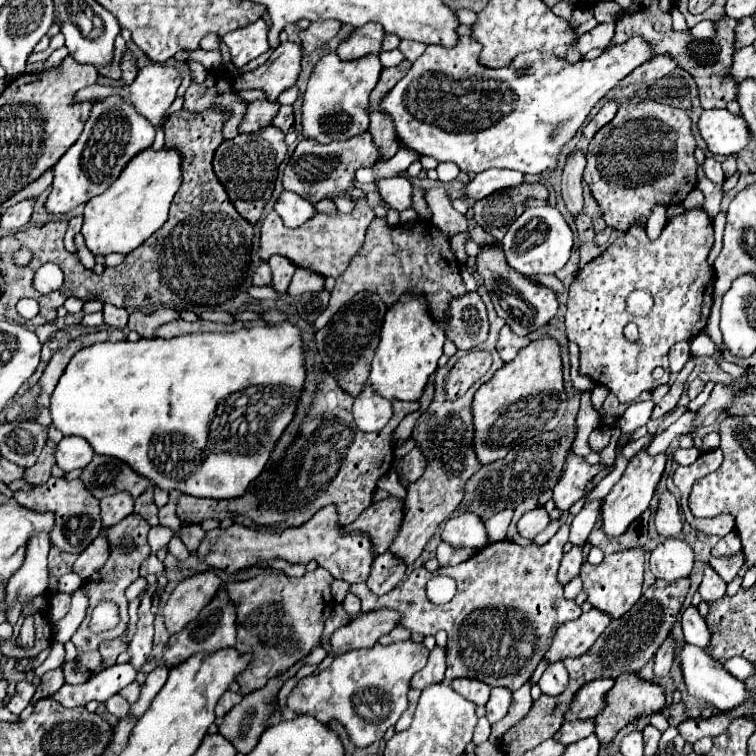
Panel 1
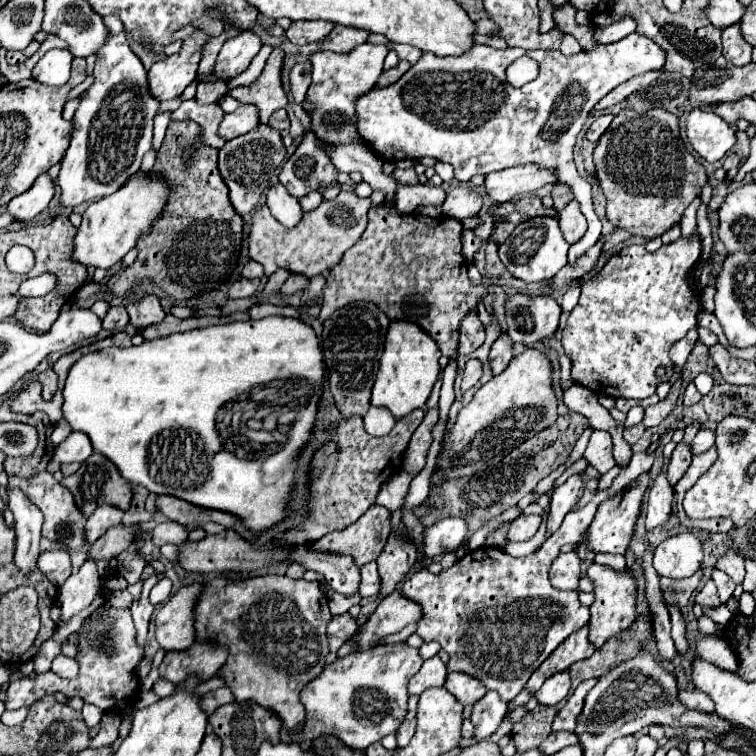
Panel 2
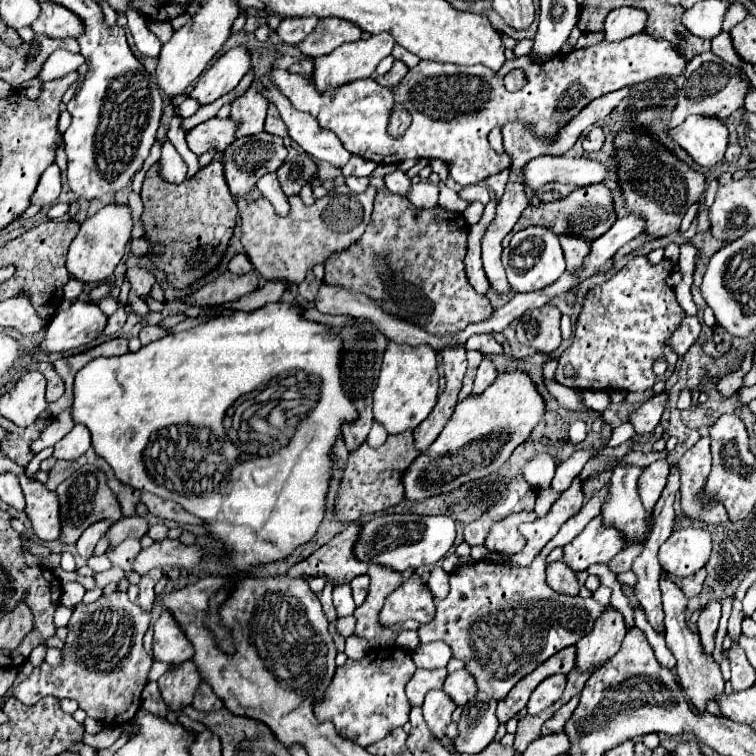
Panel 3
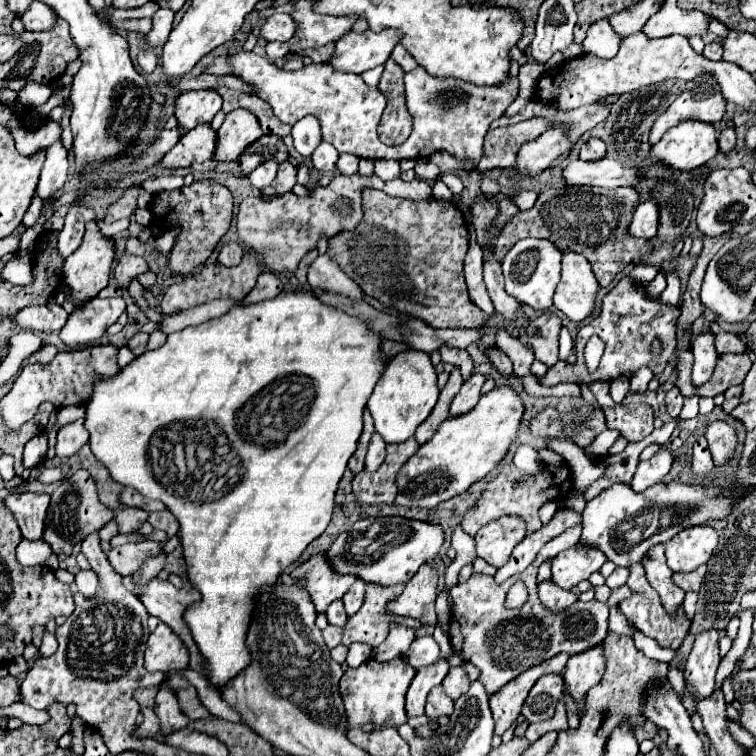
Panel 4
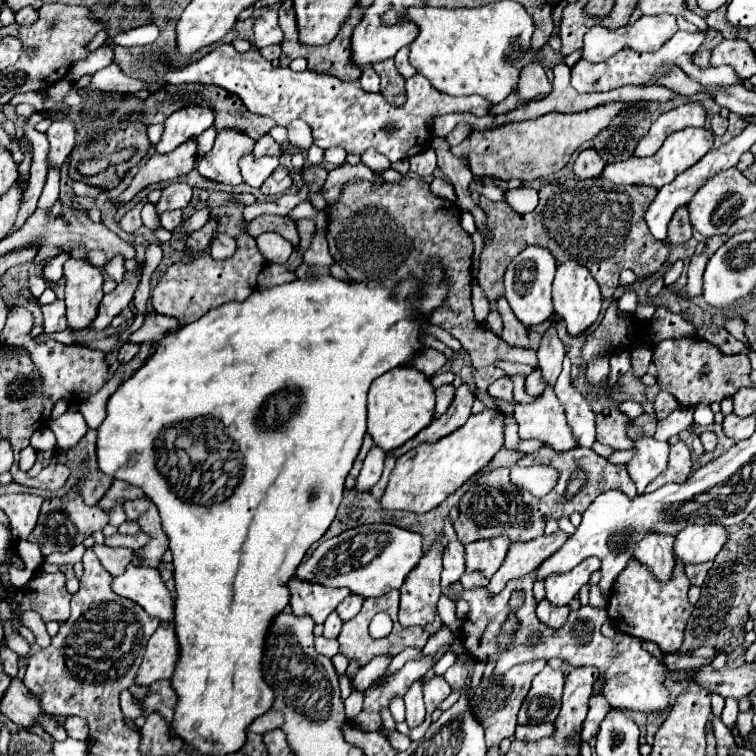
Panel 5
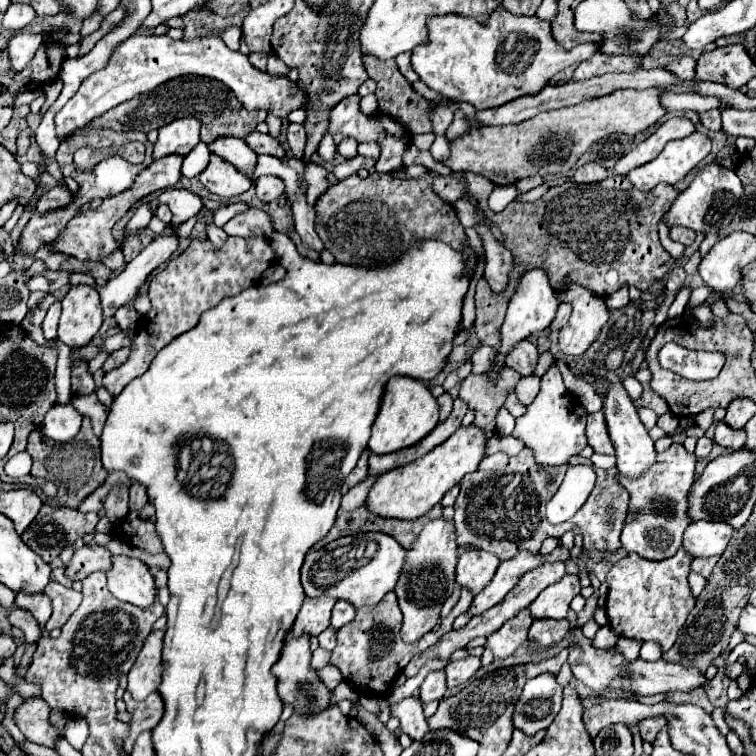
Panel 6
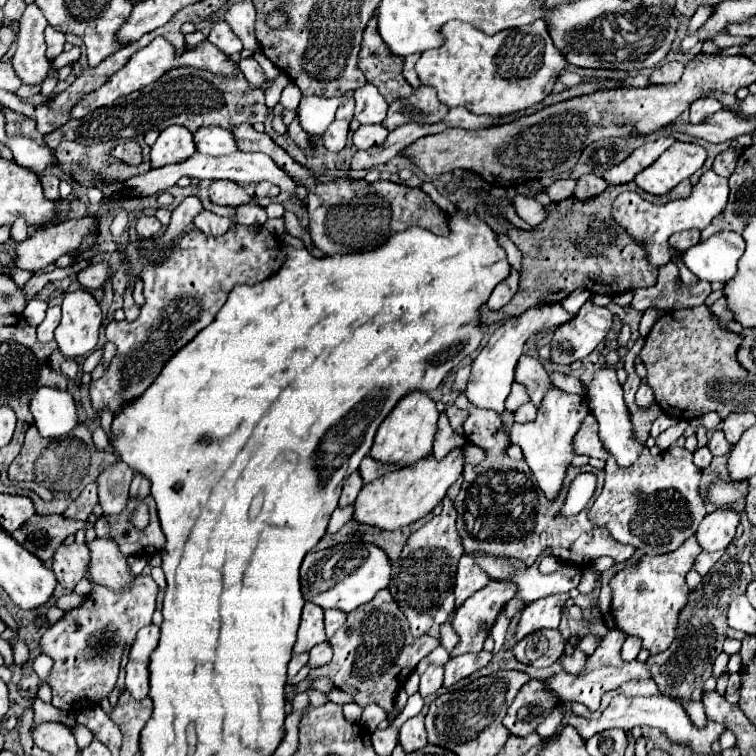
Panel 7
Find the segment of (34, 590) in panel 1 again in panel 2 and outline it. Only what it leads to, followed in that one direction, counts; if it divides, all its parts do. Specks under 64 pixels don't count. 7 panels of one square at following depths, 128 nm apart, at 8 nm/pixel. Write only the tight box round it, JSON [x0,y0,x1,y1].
[8,488,42,572]

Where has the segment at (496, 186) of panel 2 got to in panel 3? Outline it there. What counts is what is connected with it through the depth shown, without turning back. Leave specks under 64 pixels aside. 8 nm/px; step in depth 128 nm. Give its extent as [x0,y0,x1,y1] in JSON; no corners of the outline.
[524,156,608,188]

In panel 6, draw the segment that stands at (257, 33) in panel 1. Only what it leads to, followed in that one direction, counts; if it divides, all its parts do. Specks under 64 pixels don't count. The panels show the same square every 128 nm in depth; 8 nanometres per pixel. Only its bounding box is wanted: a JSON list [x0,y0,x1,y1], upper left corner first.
[154,118,200,158]

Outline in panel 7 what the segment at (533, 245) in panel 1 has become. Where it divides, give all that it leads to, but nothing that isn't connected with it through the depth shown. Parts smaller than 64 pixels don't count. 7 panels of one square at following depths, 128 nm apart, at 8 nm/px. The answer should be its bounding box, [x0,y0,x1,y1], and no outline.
[466,304,572,412]

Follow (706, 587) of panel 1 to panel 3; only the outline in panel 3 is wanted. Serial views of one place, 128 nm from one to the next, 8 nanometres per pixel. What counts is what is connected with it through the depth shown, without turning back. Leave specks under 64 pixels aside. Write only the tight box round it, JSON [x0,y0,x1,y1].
[698,604,720,654]

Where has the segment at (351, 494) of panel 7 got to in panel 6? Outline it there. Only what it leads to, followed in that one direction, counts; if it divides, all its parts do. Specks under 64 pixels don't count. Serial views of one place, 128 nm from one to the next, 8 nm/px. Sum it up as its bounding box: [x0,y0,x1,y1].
[342,450,370,494]

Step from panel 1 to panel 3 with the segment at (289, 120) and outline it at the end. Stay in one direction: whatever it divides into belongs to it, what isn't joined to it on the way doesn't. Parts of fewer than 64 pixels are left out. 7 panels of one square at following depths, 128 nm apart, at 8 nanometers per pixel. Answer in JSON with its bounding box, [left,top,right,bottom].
[264,104,288,138]

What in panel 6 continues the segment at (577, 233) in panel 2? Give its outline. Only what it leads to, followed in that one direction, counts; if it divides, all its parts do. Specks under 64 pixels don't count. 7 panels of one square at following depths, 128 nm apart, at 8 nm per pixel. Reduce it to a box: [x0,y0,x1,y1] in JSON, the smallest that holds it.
[556,284,608,356]

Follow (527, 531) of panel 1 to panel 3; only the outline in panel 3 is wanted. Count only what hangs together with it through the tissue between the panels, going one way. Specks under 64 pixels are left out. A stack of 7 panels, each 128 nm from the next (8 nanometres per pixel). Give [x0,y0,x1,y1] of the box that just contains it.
[484,512,538,554]

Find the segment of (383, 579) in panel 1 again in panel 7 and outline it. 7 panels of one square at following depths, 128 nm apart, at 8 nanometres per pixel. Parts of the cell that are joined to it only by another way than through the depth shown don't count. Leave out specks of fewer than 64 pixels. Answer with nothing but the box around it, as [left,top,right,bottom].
[324,610,346,638]

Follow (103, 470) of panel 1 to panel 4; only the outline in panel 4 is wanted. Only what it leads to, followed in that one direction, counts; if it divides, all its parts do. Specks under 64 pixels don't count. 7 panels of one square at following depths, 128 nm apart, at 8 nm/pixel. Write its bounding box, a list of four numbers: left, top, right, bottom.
[42,470,114,554]

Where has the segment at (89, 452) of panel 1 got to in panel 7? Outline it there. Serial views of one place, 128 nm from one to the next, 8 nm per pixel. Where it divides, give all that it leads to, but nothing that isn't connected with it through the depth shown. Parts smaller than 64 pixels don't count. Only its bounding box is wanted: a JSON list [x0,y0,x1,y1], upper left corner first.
[30,386,78,438]

